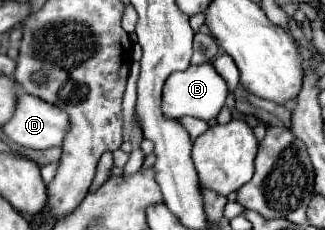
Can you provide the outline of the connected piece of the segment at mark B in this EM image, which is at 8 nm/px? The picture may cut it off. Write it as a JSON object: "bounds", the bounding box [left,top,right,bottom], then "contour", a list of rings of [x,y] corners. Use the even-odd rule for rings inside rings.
{"bounds":[162,63,228,119],"contour":[[[202,63],[202,65],[190,65],[186,71],[180,73],[172,73],[166,83],[164,83],[164,91],[162,91],[162,113],[170,119],[180,119],[184,115],[196,117],[196,119],[214,119],[228,95],[228,87],[226,81],[214,71],[214,67],[210,63]]]}

